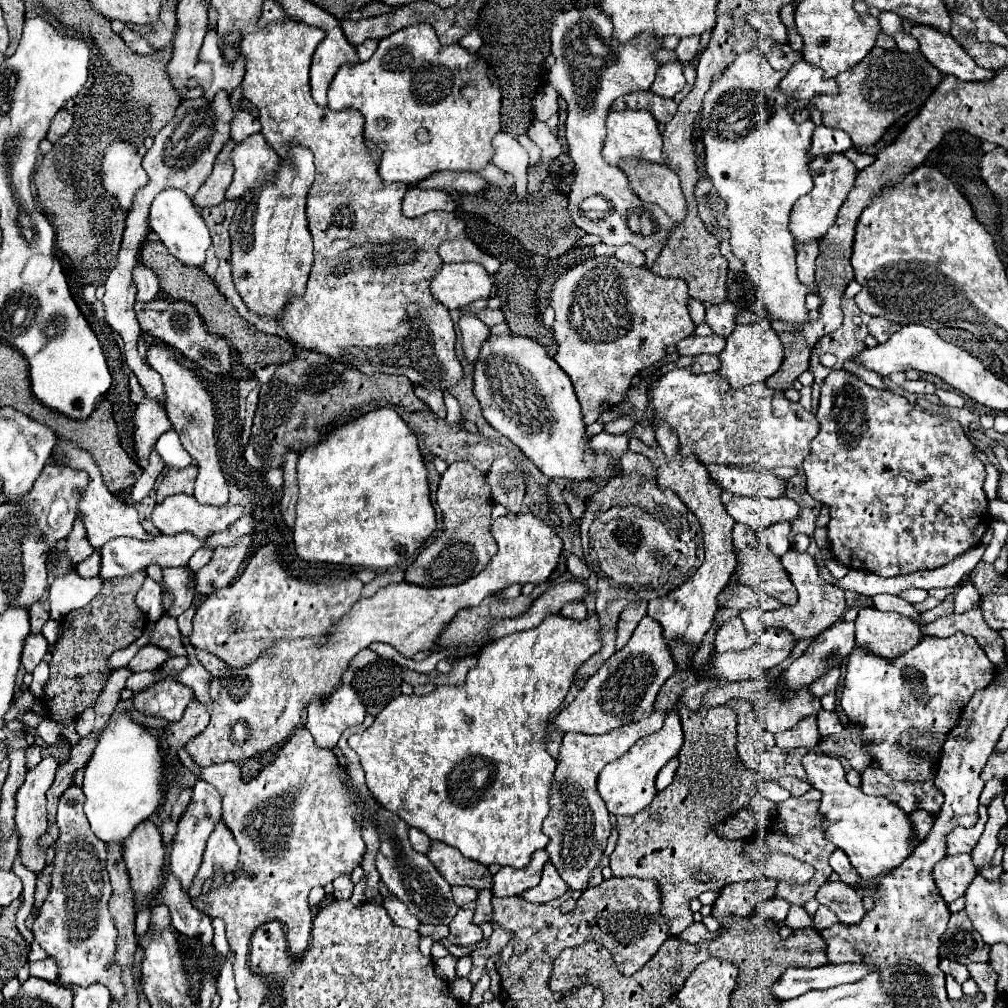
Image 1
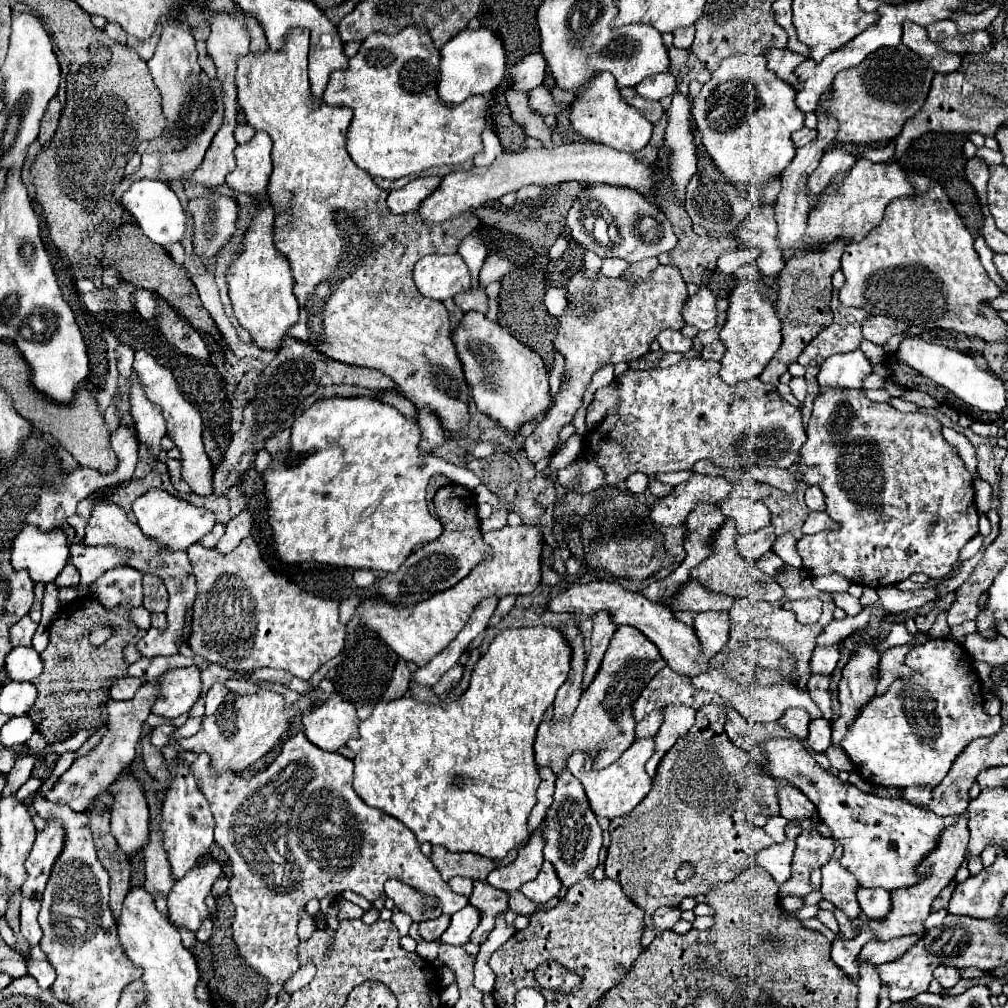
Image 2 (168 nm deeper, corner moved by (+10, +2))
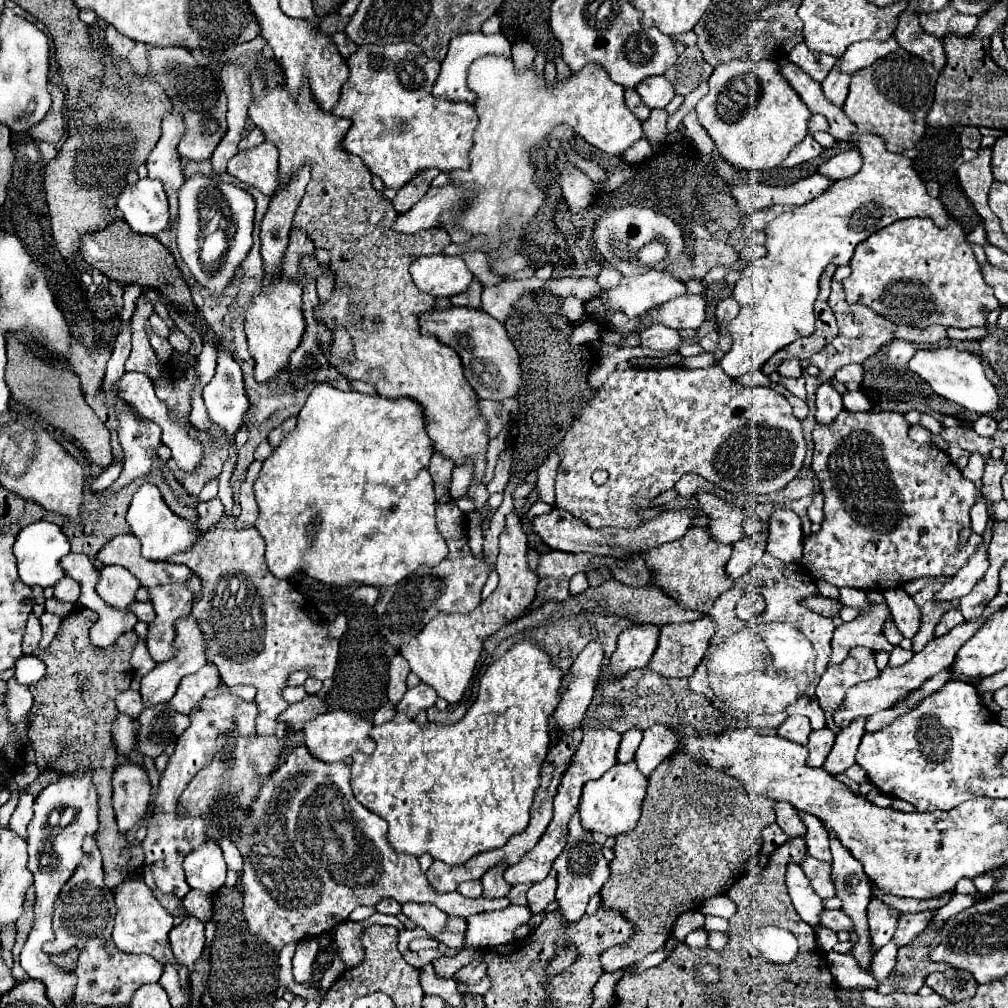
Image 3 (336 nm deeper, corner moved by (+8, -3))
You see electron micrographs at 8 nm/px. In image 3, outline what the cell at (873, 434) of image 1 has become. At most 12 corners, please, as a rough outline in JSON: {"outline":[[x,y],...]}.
{"outline":[[900,412],[812,430],[802,566],[886,592],[954,576],[974,482]]}

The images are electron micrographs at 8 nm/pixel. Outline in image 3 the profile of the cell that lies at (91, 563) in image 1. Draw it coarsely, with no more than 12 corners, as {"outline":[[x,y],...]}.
{"outline":[[64,576],[54,586],[54,598],[76,602],[80,584]]}

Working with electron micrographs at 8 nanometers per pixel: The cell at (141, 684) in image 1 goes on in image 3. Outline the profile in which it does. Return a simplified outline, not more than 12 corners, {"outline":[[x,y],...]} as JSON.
{"outline":[[124,690],[116,698],[118,712],[132,718],[144,708],[140,692]]}

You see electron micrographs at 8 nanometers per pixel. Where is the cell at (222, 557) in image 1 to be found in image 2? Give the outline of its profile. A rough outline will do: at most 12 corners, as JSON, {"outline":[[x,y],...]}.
{"outline":[[250,509],[226,523],[216,549],[232,551],[252,527]]}

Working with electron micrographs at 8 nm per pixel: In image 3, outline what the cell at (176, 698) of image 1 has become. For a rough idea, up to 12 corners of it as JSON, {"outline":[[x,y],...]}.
{"outline":[[216,666],[182,678],[168,704],[190,714],[204,694],[220,686]]}

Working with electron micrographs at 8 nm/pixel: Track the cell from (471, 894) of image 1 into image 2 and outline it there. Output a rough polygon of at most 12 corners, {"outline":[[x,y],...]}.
{"outline":[[454,877],[448,881],[458,895],[472,895],[472,879]]}

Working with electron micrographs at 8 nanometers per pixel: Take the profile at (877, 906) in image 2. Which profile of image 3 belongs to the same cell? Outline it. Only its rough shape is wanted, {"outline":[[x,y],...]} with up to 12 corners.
{"outline":[[870,898],[868,924],[874,950],[888,944],[900,910]]}

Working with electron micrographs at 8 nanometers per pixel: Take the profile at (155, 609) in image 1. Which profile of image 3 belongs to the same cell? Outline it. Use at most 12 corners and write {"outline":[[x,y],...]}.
{"outline":[[104,566],[96,592],[108,606],[128,612],[138,578],[122,566]]}

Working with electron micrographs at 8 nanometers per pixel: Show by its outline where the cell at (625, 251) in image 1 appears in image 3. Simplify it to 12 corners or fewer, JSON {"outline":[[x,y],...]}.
{"outline":[[604,268],[598,276],[600,288],[614,288],[622,274],[614,268]]}

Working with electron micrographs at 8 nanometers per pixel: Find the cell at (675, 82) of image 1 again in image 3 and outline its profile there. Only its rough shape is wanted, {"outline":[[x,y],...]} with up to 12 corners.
{"outline":[[664,76],[644,78],[636,86],[648,108],[664,108],[674,88]]}

